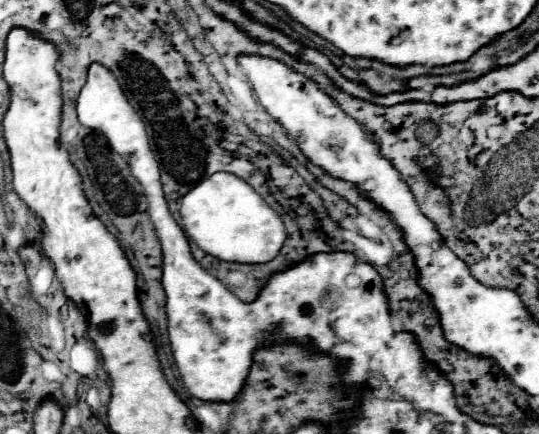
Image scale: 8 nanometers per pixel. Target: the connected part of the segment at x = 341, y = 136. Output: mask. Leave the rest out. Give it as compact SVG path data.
M237 55L237 63L243 69L243 73L249 77L261 105L267 109L269 115L273 115L287 135L301 147L301 151L319 167L323 167L333 177L347 179L361 187L367 179L375 179L377 187L371 193L365 193L371 201L379 203L385 211L393 215L393 221L399 225L399 229L405 235L407 245L411 245L413 251L423 253L425 247L441 245L441 235L435 229L433 221L425 217L415 201L413 191L409 185L401 179L401 173L381 155L379 143L369 137L365 127L357 123L353 117L349 117L337 101L333 101L315 81L309 77L293 71L285 63L273 59L273 57L261 57L261 55Z

